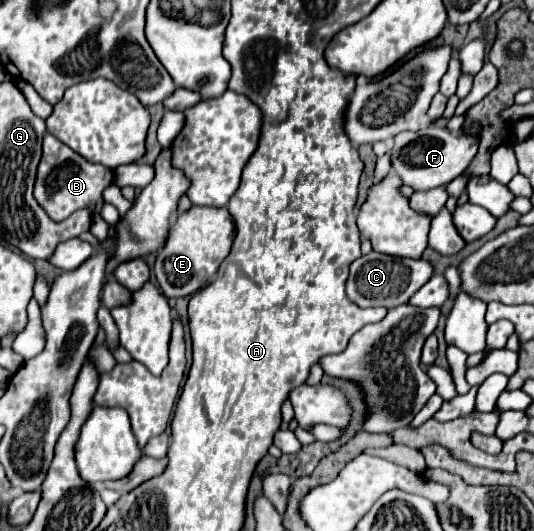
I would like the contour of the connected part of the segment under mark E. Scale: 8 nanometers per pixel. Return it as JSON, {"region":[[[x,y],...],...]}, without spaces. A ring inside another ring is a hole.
{"region":[[[192,206],[180,214],[170,228],[166,246],[158,252],[154,274],[166,298],[182,298],[200,290],[218,270],[220,262],[228,256],[234,240],[234,220],[228,208],[200,208]]]}

